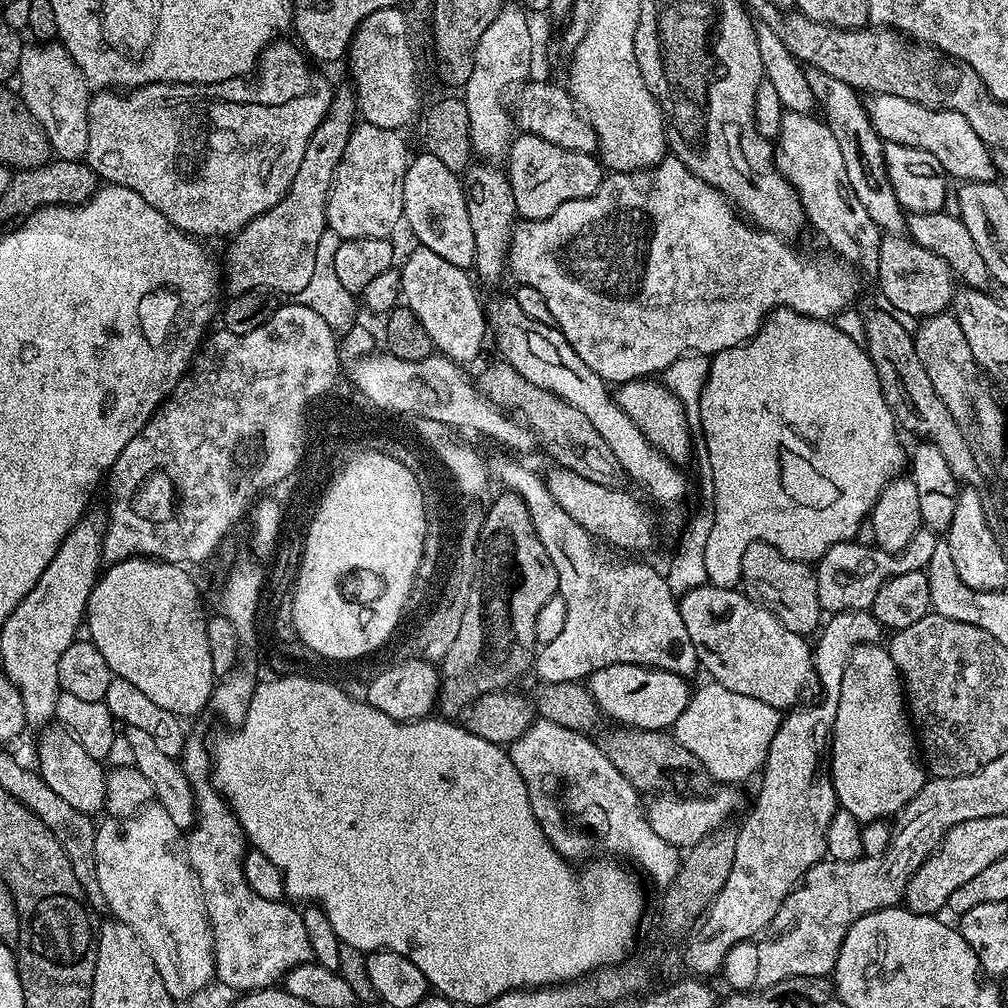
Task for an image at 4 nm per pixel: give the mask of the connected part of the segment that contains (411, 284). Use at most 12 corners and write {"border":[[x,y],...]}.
{"border":[[423,246],[398,269],[403,303],[461,366],[486,340],[465,269]]}

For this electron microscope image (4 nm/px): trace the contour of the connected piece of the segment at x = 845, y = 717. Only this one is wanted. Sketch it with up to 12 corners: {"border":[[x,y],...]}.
{"border":[[887,647],[844,667],[830,741],[836,803],[903,813],[926,768]]}

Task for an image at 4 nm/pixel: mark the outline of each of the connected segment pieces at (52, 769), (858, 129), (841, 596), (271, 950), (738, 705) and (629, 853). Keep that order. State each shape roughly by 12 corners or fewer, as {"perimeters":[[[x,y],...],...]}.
{"perimeters":[[[45,727],[40,776],[75,810],[103,813],[105,765]],[[817,68],[808,85],[850,186],[884,234],[906,213],[857,91]],[[937,533],[900,555],[855,539],[815,561],[825,613],[871,609],[897,572],[927,569]],[[185,739],[196,796],[186,863],[212,928],[215,979],[240,994],[313,959],[291,903],[247,884],[246,837]],[[707,683],[670,734],[713,781],[763,769],[782,712]],[[537,718],[508,748],[568,858],[625,856],[660,886],[681,849],[591,735]]]}

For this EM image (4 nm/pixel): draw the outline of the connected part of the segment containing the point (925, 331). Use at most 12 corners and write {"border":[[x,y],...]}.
{"border":[[948,310],[923,317],[914,343],[942,406],[974,420],[970,342]]}

